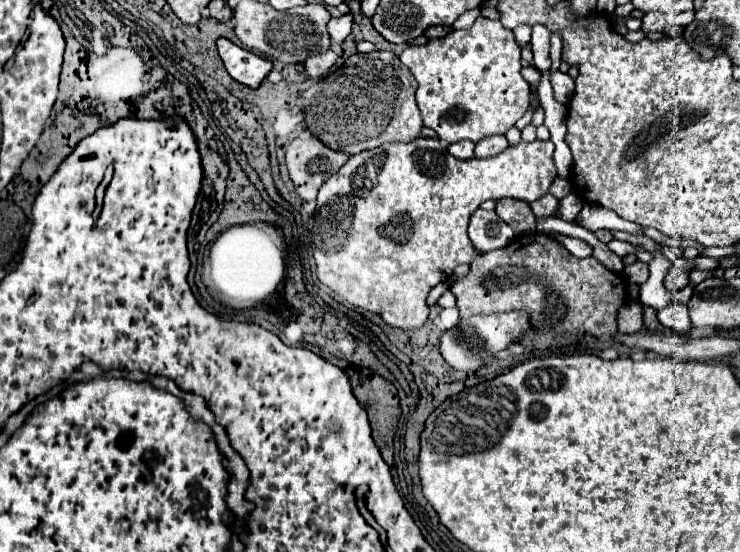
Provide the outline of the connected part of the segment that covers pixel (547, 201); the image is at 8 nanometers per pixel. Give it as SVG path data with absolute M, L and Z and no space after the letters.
M545 195L545 199L537 199L537 203L531 203L531 209L535 213L535 217L551 217L555 207L557 207L557 199L553 195Z

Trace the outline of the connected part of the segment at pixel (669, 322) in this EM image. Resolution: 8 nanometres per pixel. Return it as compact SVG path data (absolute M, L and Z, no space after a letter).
M671 301L671 305L667 305L665 309L661 309L657 313L657 319L665 327L669 327L669 329L673 329L677 333L689 333L689 329L691 329L691 319L689 319L687 305L681 305L677 301Z

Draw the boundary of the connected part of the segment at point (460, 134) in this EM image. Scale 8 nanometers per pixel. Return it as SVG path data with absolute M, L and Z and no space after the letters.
M477 17L471 29L455 29L447 37L431 39L423 47L409 45L399 59L417 79L417 105L423 125L431 127L443 143L451 145L461 139L477 143L491 135L505 135L529 109L529 83L521 75L521 49L515 35L499 21Z

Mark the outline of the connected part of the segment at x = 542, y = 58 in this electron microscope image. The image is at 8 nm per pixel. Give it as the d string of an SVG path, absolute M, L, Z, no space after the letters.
M543 25L532 27L531 51L533 51L533 61L539 71L545 71L551 67L550 57L550 37L551 33Z

